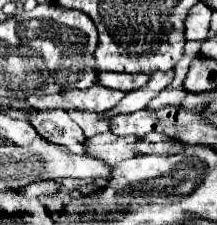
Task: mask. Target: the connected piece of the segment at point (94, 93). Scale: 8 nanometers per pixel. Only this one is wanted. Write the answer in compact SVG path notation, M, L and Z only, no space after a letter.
M94 84L86 90L66 90L62 92L62 98L72 102L76 110L80 112L96 112L102 114L110 108L116 106L124 98L122 90L112 90L112 88L102 88L100 84Z

